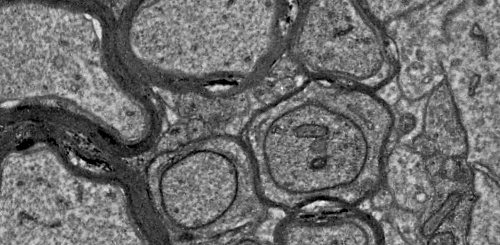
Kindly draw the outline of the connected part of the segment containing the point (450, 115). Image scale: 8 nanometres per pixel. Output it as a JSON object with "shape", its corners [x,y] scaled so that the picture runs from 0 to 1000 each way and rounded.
{"shape":[[[890,331],[858,388],[848,469],[848,547],[872,584],[886,641],[930,641],[932,543]]]}

